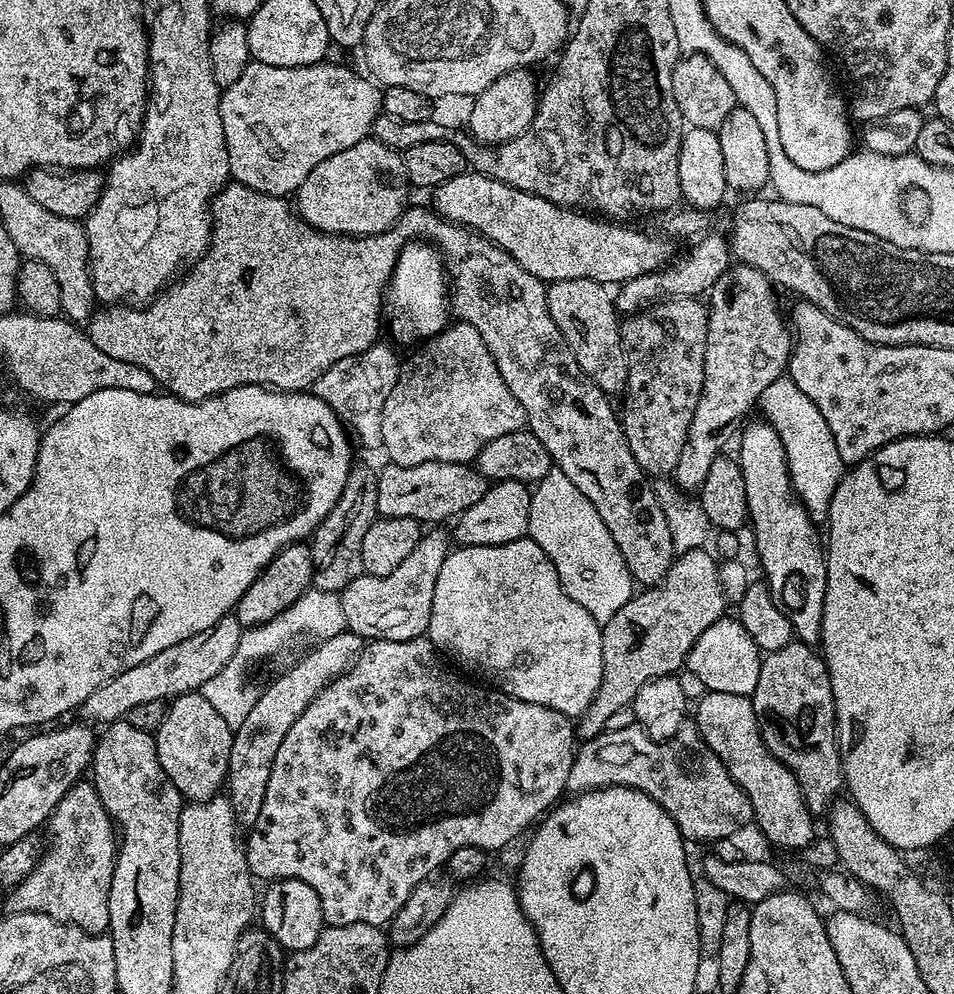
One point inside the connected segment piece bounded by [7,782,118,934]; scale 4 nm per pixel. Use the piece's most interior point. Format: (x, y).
(71, 883)

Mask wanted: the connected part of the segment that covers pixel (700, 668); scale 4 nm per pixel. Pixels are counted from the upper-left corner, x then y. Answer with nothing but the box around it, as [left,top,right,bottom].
[686,616,762,697]

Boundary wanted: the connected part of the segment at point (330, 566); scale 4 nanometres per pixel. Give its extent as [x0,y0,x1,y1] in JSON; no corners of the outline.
[310,467,378,593]

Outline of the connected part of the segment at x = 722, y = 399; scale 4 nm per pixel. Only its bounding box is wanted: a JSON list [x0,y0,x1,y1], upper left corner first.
[674,263,794,493]

